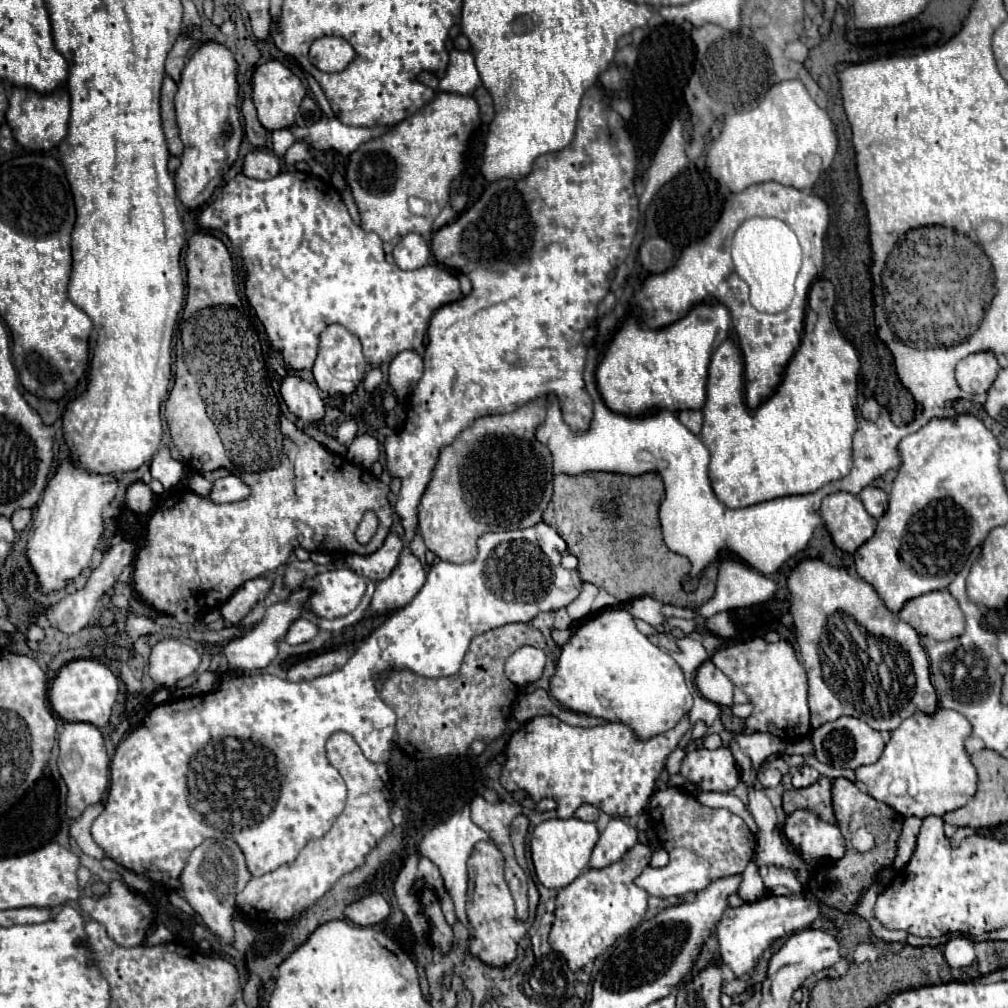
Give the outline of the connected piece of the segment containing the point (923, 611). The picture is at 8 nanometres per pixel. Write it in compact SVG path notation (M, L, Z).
M947 589L907 601L899 611L899 619L907 621L919 635L933 637L935 641L949 641L965 633L963 611Z

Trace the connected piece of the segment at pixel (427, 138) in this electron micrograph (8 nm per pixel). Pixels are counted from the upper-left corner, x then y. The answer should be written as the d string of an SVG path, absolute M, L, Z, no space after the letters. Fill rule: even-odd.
M437 93L435 99L413 117L401 121L383 133L383 137L373 137L351 153L347 183L363 221L361 227L393 245L407 233L431 235L435 217L445 203L449 203L451 181L465 171L463 153L467 141L479 127L479 107L471 95Z

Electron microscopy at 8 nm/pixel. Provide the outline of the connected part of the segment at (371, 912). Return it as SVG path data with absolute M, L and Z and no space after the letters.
M371 893L345 908L345 915L357 925L375 925L385 921L391 913L391 905L380 893Z

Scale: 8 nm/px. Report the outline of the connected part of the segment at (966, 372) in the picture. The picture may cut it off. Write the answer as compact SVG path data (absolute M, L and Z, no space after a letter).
M985 351L985 353L975 353L961 359L957 363L955 377L959 387L965 393L979 395L979 393L987 393L993 379L997 377L997 371L999 371L999 363L995 355Z

